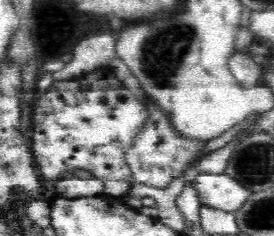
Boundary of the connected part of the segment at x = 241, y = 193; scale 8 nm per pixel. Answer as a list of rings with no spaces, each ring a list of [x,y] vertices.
[[[197,174],[193,180],[201,205],[209,208],[235,212],[251,198],[253,192],[237,183],[231,176],[225,174]]]

